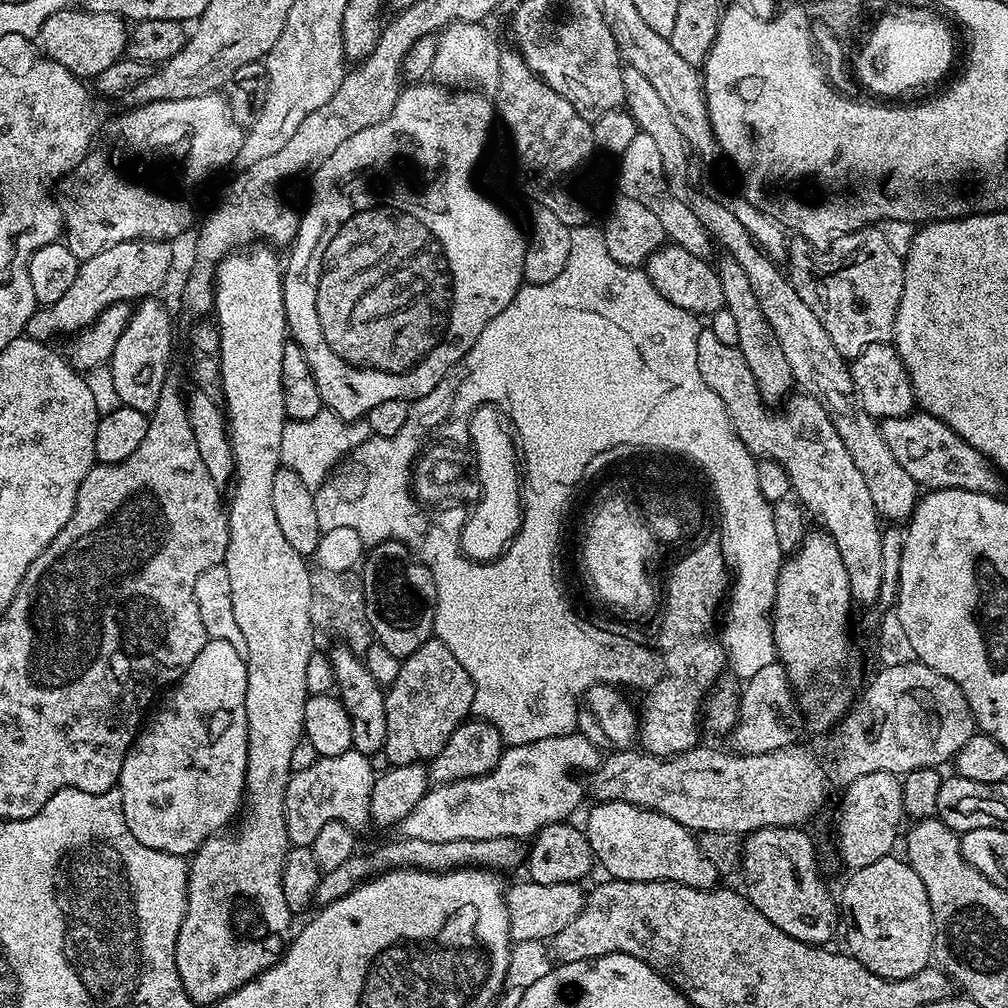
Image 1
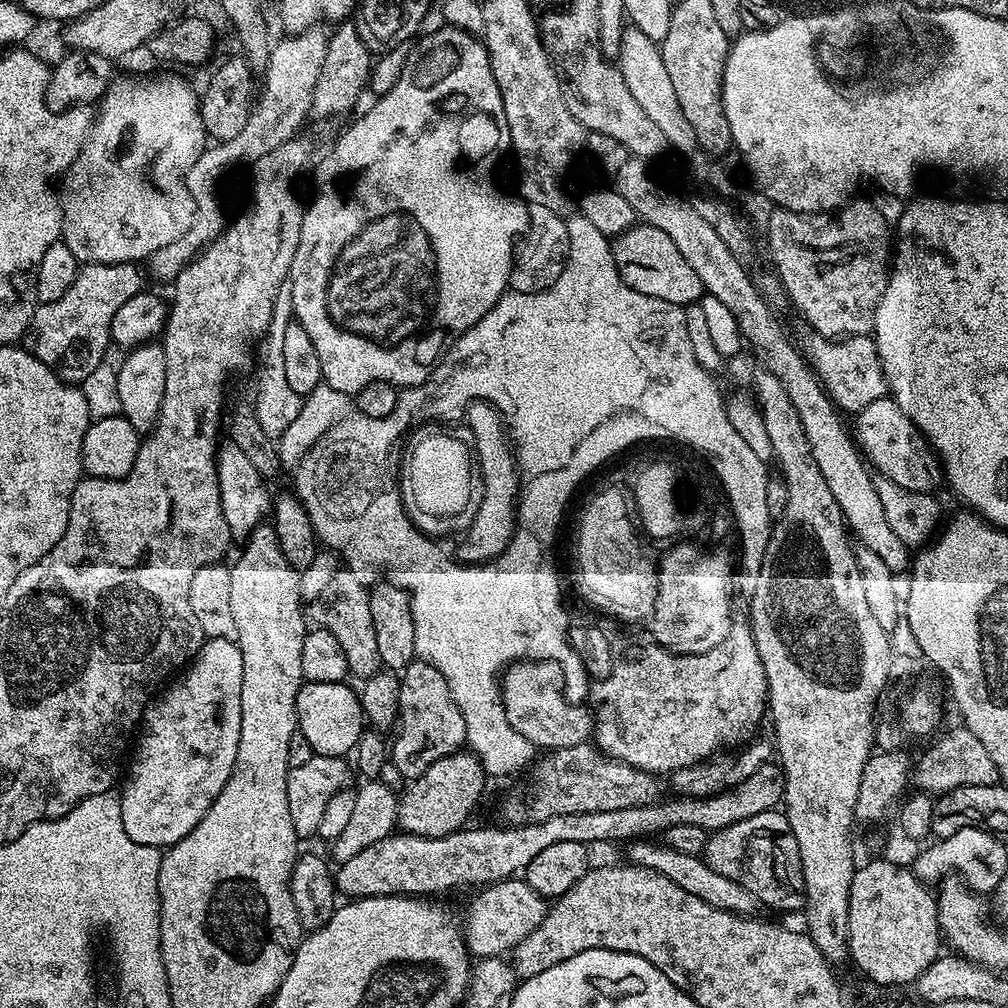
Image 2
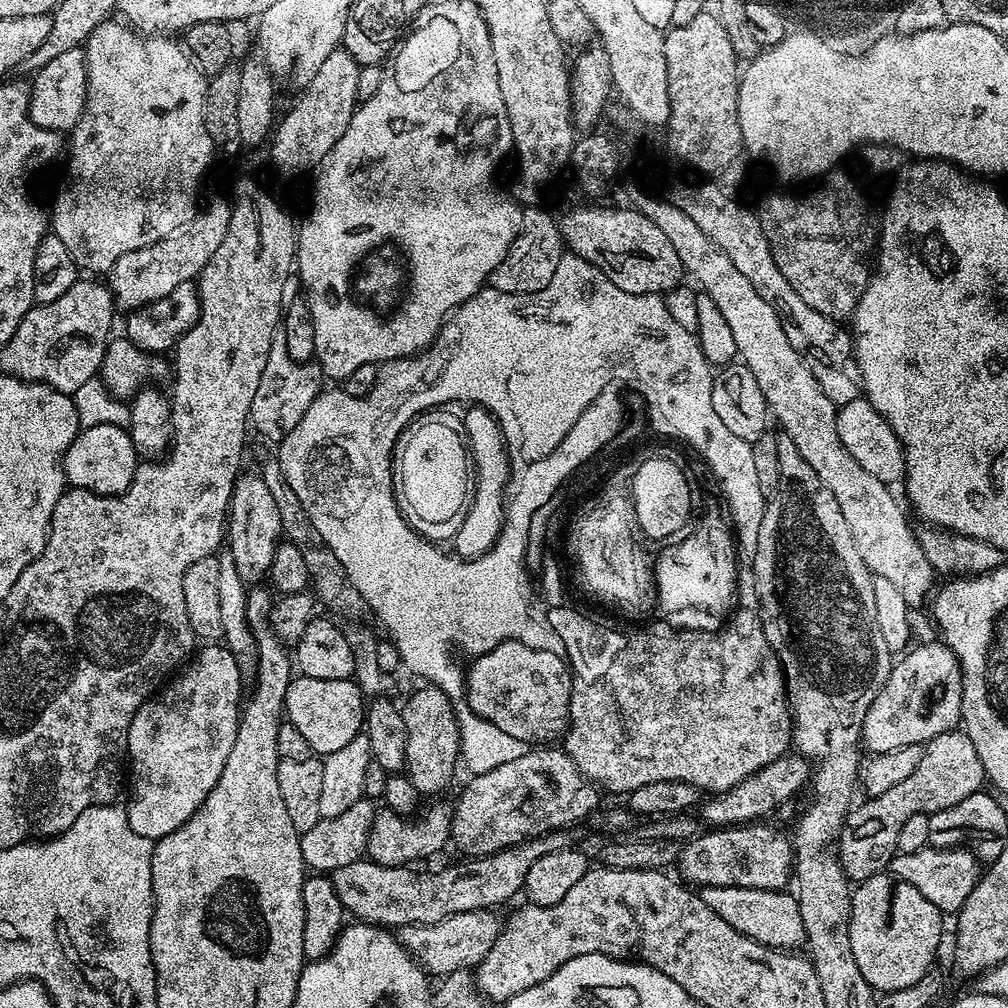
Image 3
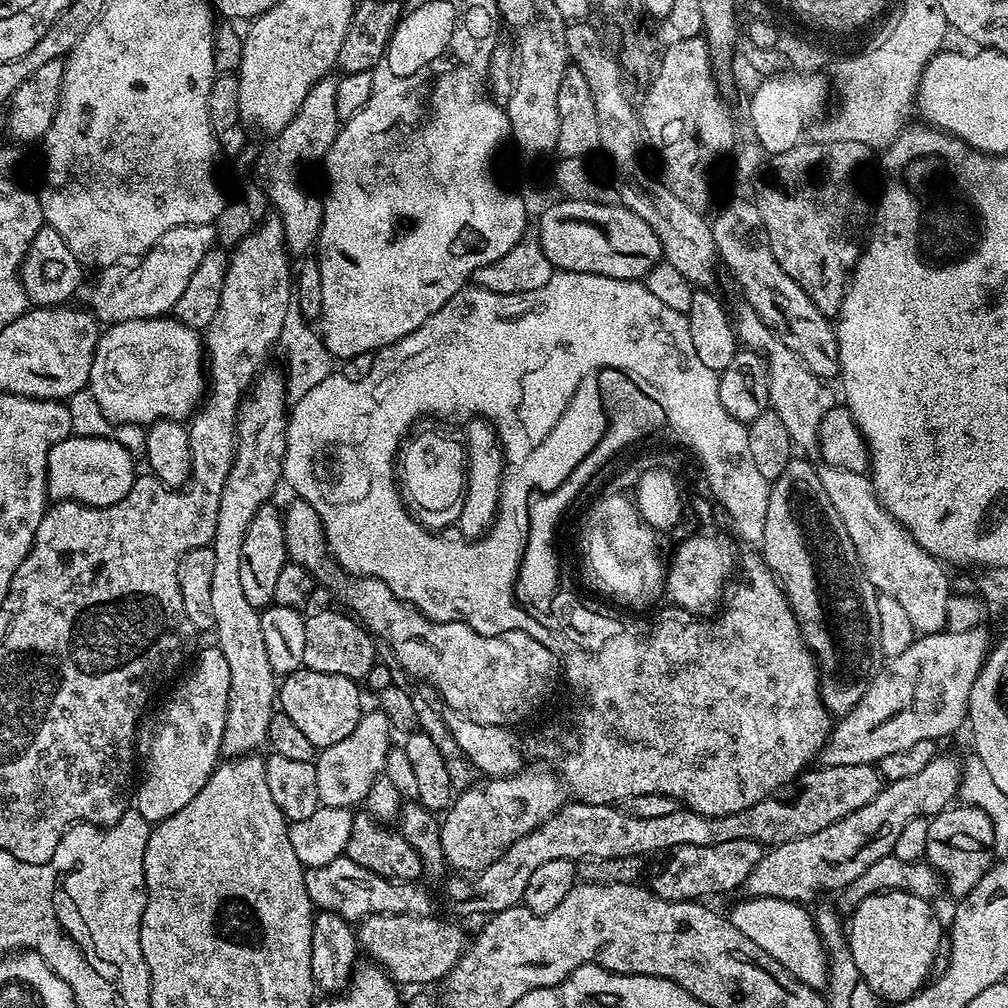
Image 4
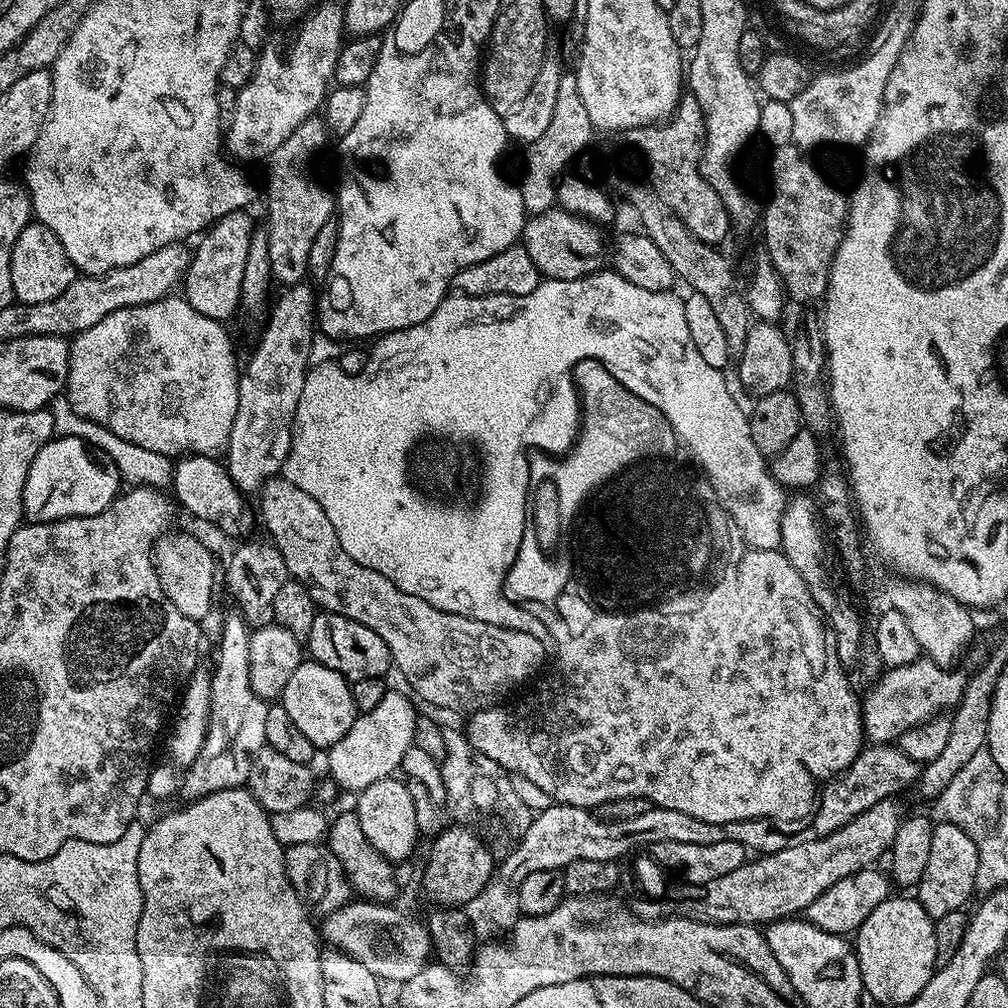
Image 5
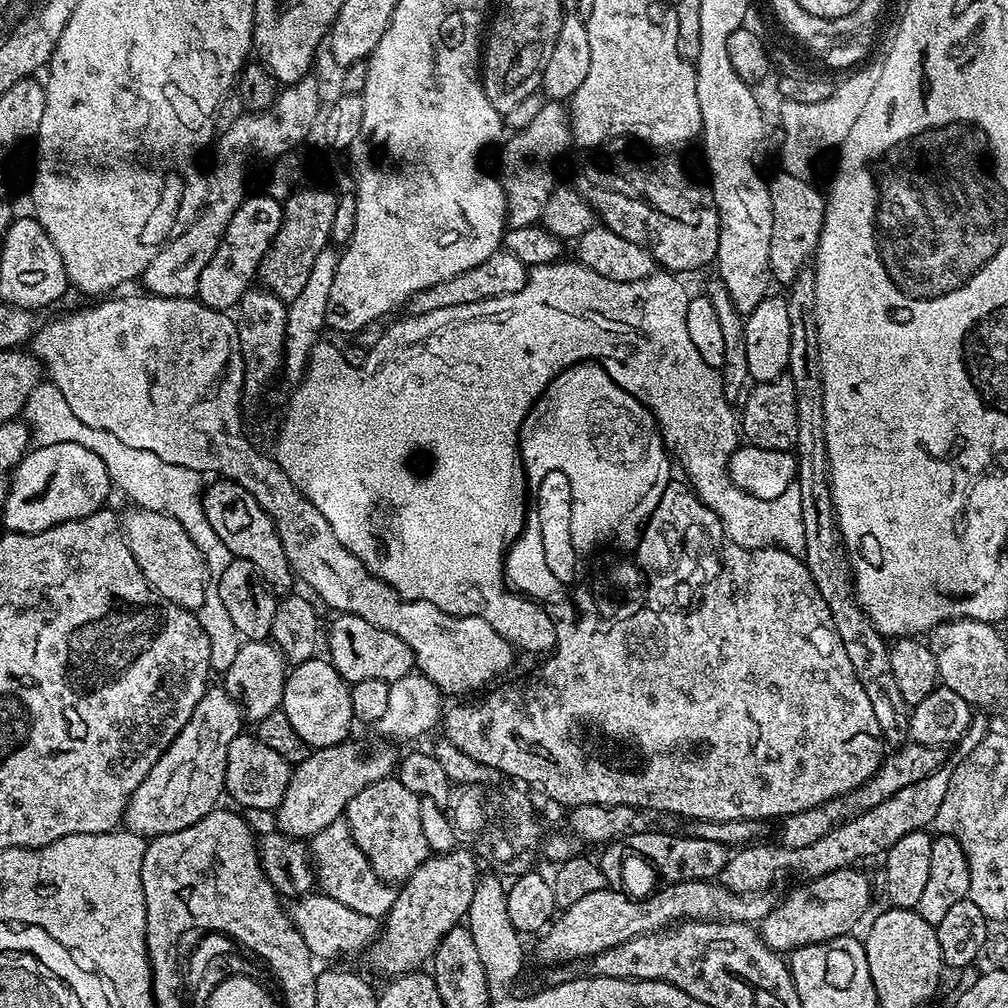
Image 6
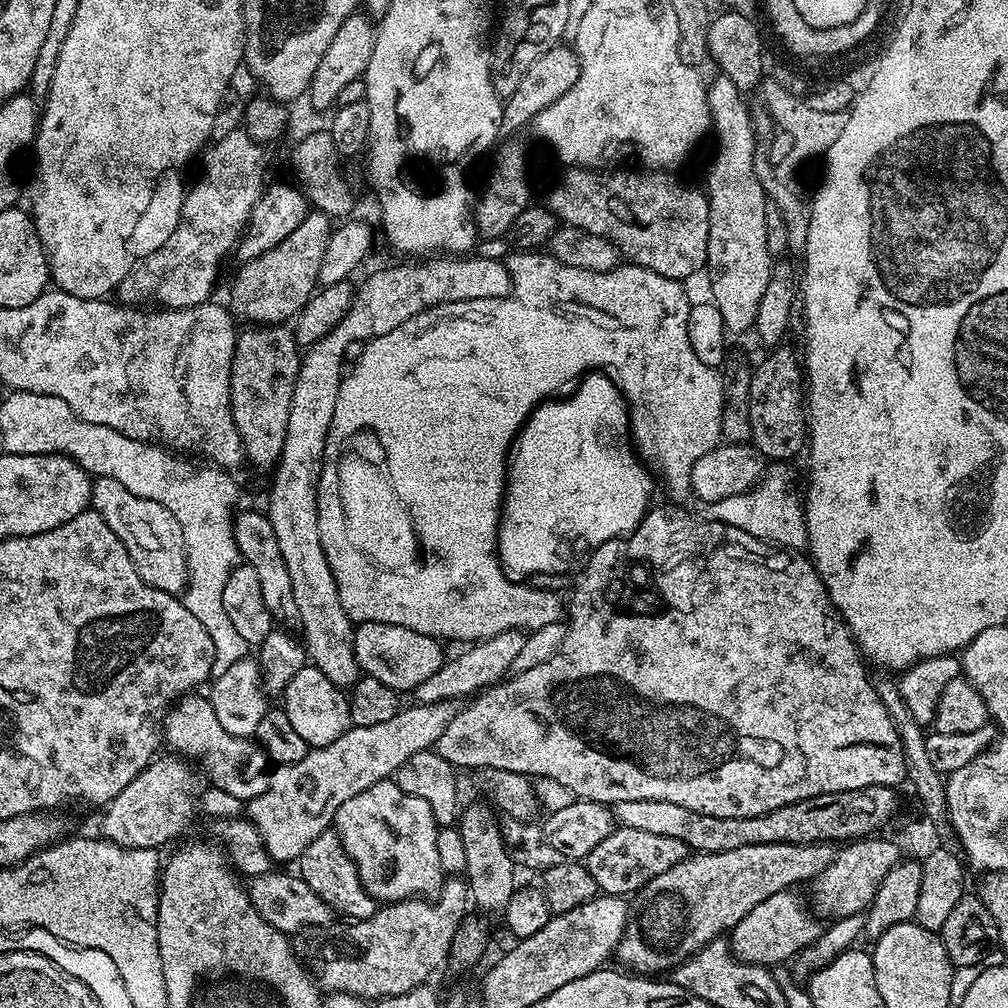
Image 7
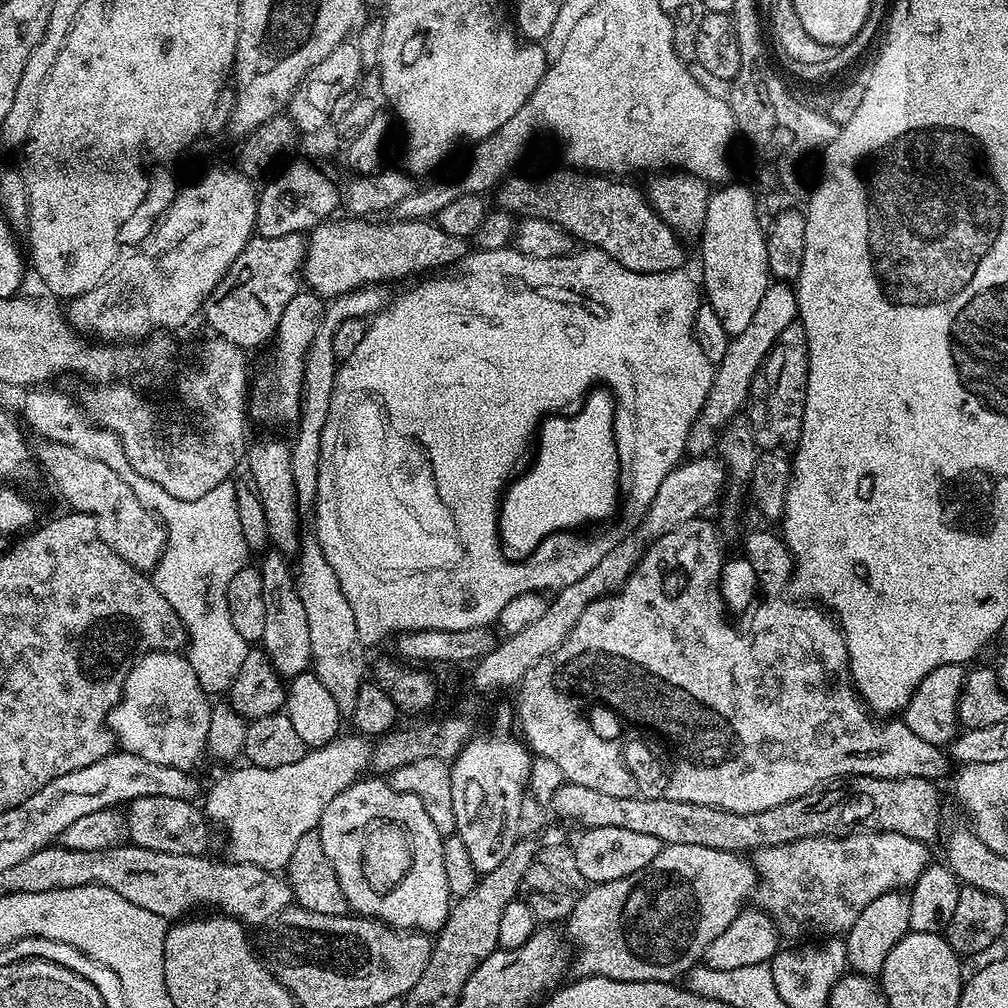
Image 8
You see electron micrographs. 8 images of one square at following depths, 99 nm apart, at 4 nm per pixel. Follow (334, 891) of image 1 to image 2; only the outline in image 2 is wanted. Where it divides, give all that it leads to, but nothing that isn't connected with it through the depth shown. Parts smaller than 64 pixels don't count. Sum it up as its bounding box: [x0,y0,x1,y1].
[335,762,784,898]

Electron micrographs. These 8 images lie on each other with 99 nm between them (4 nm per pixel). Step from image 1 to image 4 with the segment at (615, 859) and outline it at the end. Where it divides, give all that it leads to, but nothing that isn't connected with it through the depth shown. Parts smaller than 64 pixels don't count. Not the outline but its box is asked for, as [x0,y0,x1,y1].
[730,896,828,990]

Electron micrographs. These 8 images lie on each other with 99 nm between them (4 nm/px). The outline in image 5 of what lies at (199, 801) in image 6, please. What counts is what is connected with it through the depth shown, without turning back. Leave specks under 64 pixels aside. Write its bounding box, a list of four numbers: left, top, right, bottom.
[178,611,270,801]

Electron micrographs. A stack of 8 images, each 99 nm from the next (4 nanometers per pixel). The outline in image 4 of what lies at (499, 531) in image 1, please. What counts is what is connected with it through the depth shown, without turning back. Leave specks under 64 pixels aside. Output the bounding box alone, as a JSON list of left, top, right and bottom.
[457,417,504,539]

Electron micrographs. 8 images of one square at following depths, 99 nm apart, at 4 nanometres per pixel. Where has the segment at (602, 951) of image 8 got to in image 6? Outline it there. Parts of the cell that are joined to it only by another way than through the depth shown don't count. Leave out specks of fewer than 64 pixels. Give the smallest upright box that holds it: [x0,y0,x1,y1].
[719,767,951,892]

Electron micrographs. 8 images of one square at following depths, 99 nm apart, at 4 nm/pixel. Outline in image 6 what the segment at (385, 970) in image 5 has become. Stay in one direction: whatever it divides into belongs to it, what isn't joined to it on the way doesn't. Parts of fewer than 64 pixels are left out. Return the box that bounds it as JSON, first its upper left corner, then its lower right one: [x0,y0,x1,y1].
[290,894,382,960]

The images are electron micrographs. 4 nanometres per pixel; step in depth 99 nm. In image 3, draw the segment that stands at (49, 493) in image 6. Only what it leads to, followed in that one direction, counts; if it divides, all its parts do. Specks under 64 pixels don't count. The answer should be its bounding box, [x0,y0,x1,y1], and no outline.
[64,426,138,496]

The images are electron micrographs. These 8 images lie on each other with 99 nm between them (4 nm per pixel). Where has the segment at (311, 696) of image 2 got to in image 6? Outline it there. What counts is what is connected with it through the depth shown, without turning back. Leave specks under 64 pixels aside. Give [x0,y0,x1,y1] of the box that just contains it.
[280,658,354,749]

